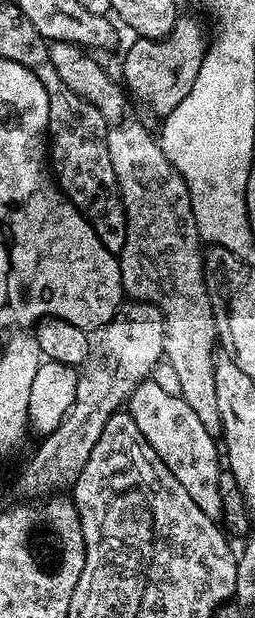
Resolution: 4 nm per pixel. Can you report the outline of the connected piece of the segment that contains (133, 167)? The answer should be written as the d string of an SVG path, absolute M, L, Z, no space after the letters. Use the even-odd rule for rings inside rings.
M124 121L113 124L108 130L108 154L110 155L110 163L114 167L114 175L116 181L120 185L120 198L124 204L124 214L128 222L126 223L126 243L122 247L122 251L118 254L118 264L120 267L120 283L123 292L129 298L138 301L147 301L149 305L153 305L158 309L164 320L164 357L170 363L170 367L174 367L175 373L178 375L178 383L180 384L179 396L183 397L186 403L190 403L190 407L194 407L194 415L198 415L198 419L202 419L205 427L216 435L220 433L220 416L218 415L218 403L214 399L214 350L217 348L217 335L215 327L215 315L212 313L211 299L208 297L208 287L204 275L204 262L202 260L202 238L196 229L196 220L194 219L194 211L190 203L190 191L186 187L186 183L182 179L182 175L172 166L170 159L166 159L166 155L160 150L159 140L155 136L148 134L148 129L144 125L139 125L136 121Z

